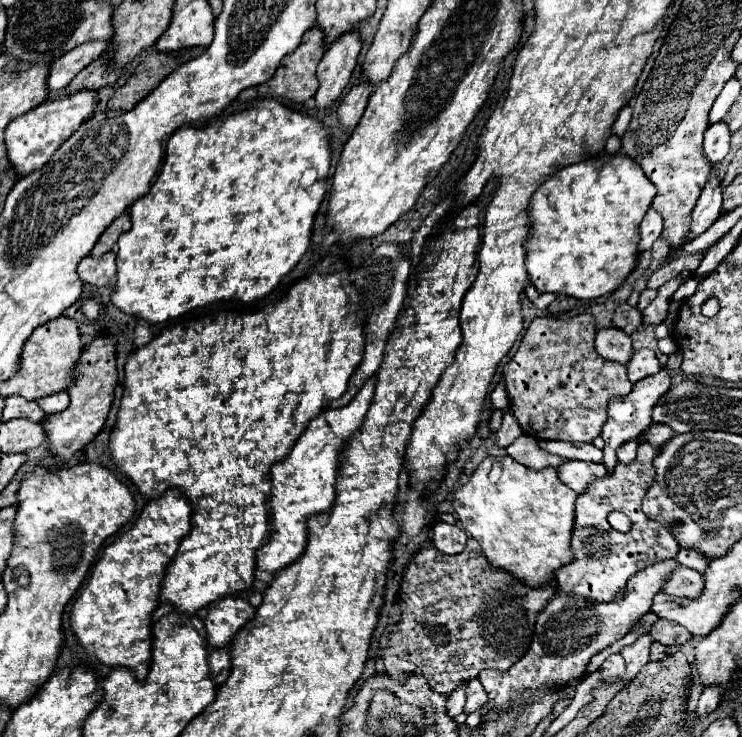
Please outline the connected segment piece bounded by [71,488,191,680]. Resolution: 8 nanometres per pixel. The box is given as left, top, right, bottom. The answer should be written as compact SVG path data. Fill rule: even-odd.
M169 488L161 498L151 500L131 530L115 538L95 564L91 578L81 588L73 610L71 628L81 646L97 656L105 666L125 666L135 672L137 680L145 680L151 666L153 644L153 612L159 608L159 592L163 576L179 542L191 530L189 498Z

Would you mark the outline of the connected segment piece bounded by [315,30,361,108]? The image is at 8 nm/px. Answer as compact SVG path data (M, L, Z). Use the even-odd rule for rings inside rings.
M355 30L347 32L345 36L329 44L327 54L317 66L317 80L319 80L319 90L315 94L317 108L327 108L341 96L345 86L349 84L353 68L357 66L359 52L361 52L361 38Z

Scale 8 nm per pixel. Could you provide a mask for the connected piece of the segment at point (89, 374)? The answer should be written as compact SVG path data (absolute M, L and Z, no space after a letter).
M95 336L91 344L85 346L79 364L75 366L75 384L67 390L71 396L69 408L59 416L47 416L43 426L47 430L47 442L55 454L57 466L71 460L79 450L83 450L103 428L107 414L111 410L113 392L117 386L117 362L115 362L115 340L111 336Z

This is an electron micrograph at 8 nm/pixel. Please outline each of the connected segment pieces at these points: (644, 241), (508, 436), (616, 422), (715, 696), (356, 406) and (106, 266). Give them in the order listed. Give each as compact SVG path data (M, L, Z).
M649 208L649 212L645 214L645 218L641 222L641 242L639 242L639 250L641 252L651 250L653 242L661 236L661 230L663 230L663 218L659 216L657 210Z
M507 408L505 416L503 416L503 424L501 424L499 432L495 434L495 444L499 448L507 448L521 434L523 434L523 430L519 428L519 424L515 424L515 416L511 416L511 408Z
M661 368L661 372L657 372L655 376L643 378L633 386L633 392L623 396L623 398L613 398L609 402L609 420L603 426L601 438L605 440L605 448L603 448L603 466L607 468L607 472L613 472L615 464L617 464L617 448L621 444L625 444L627 440L635 440L639 438L649 426L651 426L651 408L655 406L655 400L659 400L659 396L663 396L663 392L667 392L671 386L671 374L667 368Z
M707 686L703 688L703 694L699 698L699 704L697 704L697 710L695 710L695 718L701 718L701 716L709 716L711 712L717 710L721 702L721 694L719 694L719 688L715 686Z
M367 380L361 392L339 410L325 410L321 416L313 418L301 438L295 442L291 454L271 466L271 534L265 546L255 554L257 570L275 572L285 568L295 558L299 558L307 544L307 518L311 514L329 512L335 500L335 476L339 450L347 442L347 436L359 428L367 408L371 404L373 380Z
M107 252L99 258L95 256L87 256L79 262L79 278L81 282L85 284L93 284L93 286L107 286L109 280L117 274L117 264L115 264L115 254L113 252Z

